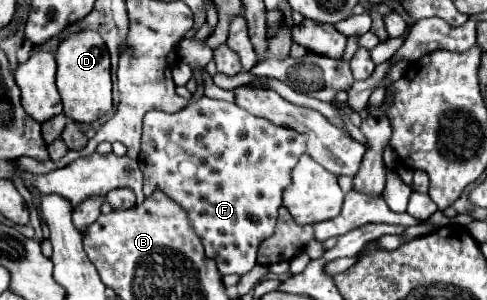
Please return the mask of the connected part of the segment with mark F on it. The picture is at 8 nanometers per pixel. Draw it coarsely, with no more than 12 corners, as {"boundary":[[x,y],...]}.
{"boundary":[[202,95],[144,117],[144,193],[256,265],[306,135]]}

